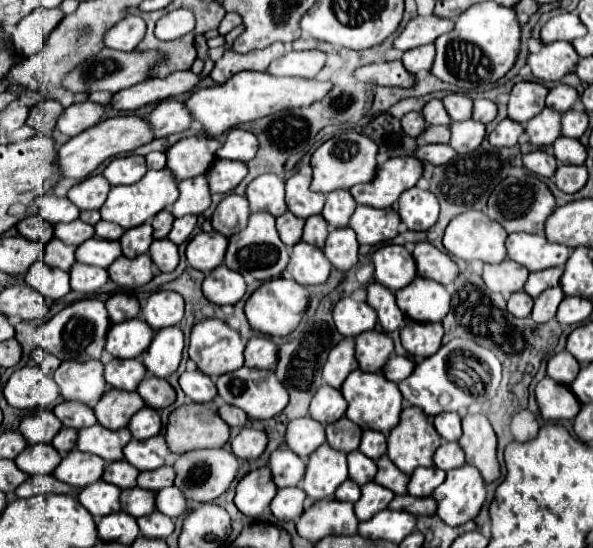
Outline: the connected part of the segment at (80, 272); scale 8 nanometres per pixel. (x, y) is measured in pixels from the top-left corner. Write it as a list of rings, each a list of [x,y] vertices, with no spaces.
[[[75,263],[69,273],[71,273],[71,289],[85,295],[97,293],[109,279],[107,269],[85,265],[85,263]]]

